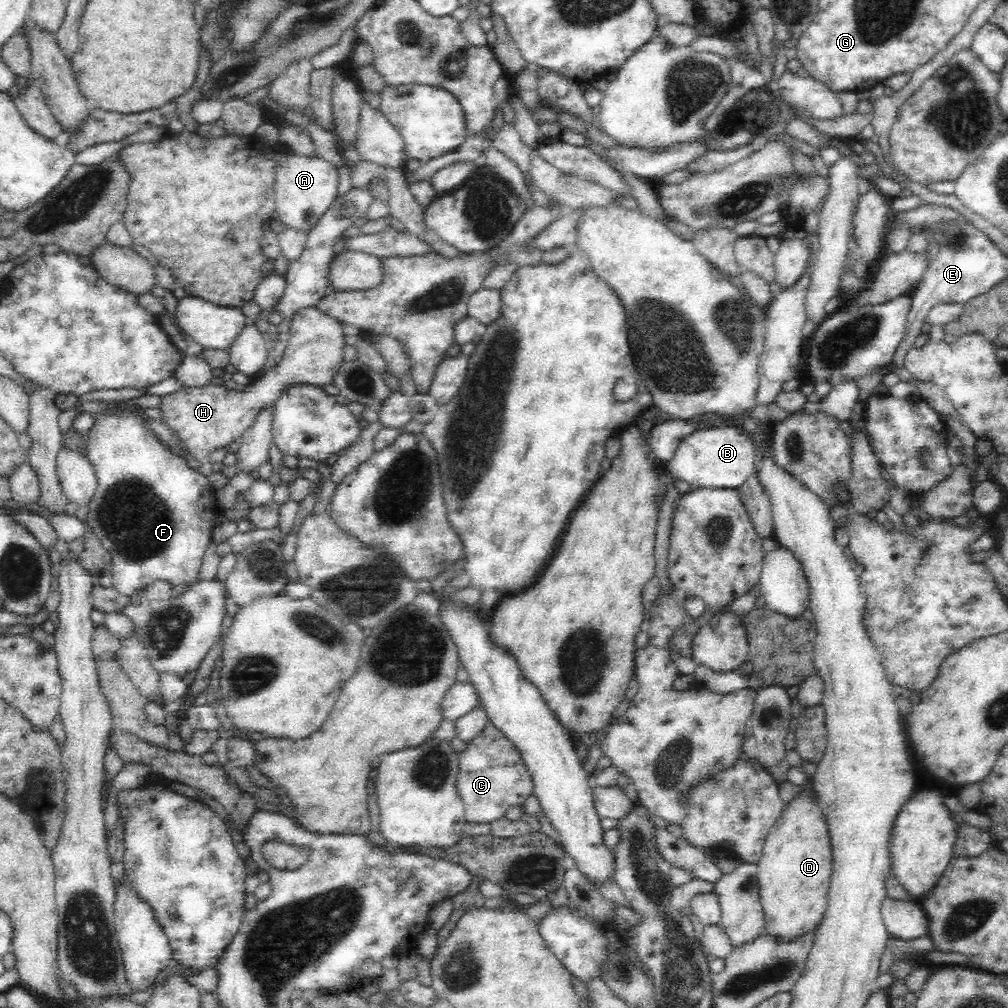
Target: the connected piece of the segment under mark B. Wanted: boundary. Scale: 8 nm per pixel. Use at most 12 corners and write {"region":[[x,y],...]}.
{"region":[[732,425],[680,440],[667,468],[692,489],[737,489],[756,470]]}

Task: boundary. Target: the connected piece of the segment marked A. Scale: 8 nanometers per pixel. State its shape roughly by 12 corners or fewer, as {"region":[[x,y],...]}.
{"region":[[285,149],[275,211],[309,232],[337,198],[330,161]]}

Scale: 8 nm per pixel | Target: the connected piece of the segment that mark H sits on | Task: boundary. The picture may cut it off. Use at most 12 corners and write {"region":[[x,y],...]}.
{"region":[[294,313],[281,361],[244,391],[210,383],[162,397],[164,425],[201,474],[286,386],[332,384],[340,322]]}

